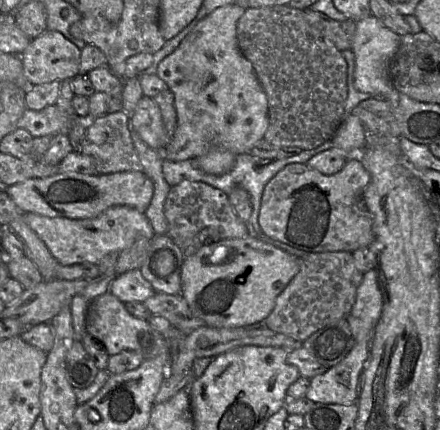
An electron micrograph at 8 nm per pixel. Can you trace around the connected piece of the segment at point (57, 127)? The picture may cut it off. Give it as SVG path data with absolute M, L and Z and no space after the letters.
M47 106L42 110L26 109L18 121L18 128L24 128L33 137L68 135L72 127L72 116L57 106Z

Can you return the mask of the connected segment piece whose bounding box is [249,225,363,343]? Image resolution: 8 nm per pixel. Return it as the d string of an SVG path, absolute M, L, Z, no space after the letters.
M251 225L249 235L294 255L300 266L299 272L278 295L272 312L264 320L265 326L270 330L303 343L319 329L351 313L357 288L363 278L363 273L356 267L351 252L307 252L299 250L265 234L257 235Z

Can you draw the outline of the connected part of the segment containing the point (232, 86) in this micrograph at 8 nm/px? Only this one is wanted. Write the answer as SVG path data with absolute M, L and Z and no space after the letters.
M237 4L215 9L204 17L179 46L158 65L157 75L175 96L177 128L163 150L164 160L174 162L195 159L206 154L213 145L227 148L235 155L248 154L264 139L269 125L267 95L252 63L242 54L237 43L237 23L245 9Z

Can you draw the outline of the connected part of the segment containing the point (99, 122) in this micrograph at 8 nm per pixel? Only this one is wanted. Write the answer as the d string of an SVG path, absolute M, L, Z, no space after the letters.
M124 110L108 113L91 120L91 125L76 152L92 156L98 161L100 174L113 174L128 171L143 171L139 155L129 132L127 112Z

